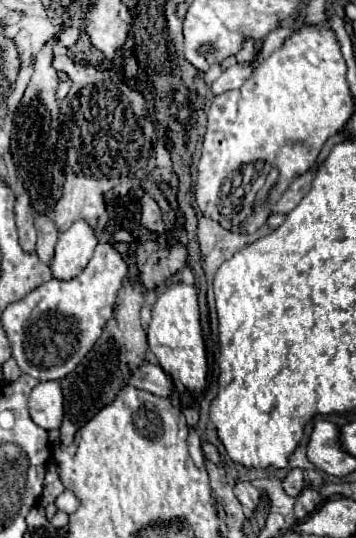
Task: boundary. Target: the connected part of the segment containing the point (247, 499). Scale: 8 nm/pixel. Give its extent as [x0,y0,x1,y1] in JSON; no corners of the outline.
[235,482,261,516]

